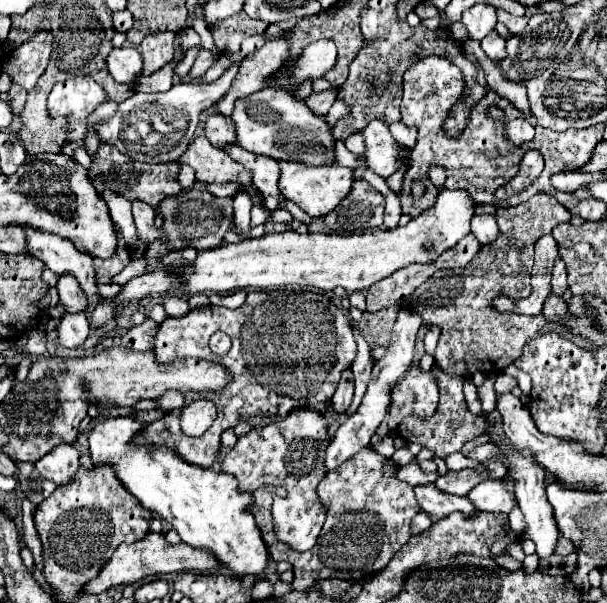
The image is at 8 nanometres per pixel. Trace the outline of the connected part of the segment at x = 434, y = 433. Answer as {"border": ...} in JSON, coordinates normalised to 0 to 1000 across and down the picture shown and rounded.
{"border":[[[715,604],[708,617],[718,617],[718,637],[722,637],[722,643],[725,643],[725,667],[722,667],[722,677],[718,677],[715,690],[708,690],[705,697],[692,697],[689,690],[669,690],[669,693],[662,697],[662,703],[656,706],[656,716],[659,716],[659,723],[662,723],[669,733],[685,733],[685,736],[692,736],[695,743],[712,746],[718,756],[735,760],[738,753],[758,750],[761,740],[764,740],[771,730],[781,730],[781,726],[787,726],[791,720],[804,716],[807,700],[804,700],[801,690],[784,690],[784,687],[778,687],[778,683],[771,680],[768,663],[764,663],[764,653],[761,653],[761,633],[764,633],[761,624],[738,620],[738,617],[728,614],[722,604]]]}

